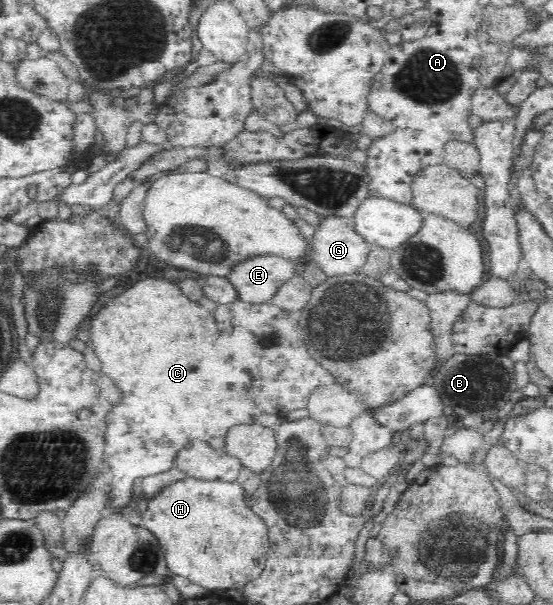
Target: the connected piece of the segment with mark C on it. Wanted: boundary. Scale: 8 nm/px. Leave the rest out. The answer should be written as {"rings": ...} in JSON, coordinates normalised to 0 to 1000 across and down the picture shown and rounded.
{"rings":[[[284,456],[284,460],[255,460],[248,463],[244,469],[237,469],[233,476],[226,476],[219,486],[197,493],[186,509],[179,509],[168,522],[165,522],[165,565],[168,565],[168,575],[172,575],[172,585],[175,592],[183,595],[183,605],[186,612],[215,635],[215,641],[226,648],[226,661],[222,668],[215,668],[215,674],[208,678],[208,684],[197,684],[197,701],[193,701],[193,714],[190,714],[190,724],[193,724],[193,764],[197,764],[201,808],[197,810],[197,838],[222,840],[233,831],[233,820],[237,818],[237,803],[244,790],[262,790],[266,787],[288,783],[306,777],[309,770],[309,757],[313,750],[331,737],[331,731],[338,731],[338,724],[367,724],[371,731],[385,731],[385,734],[400,734],[403,721],[407,721],[407,711],[410,704],[418,701],[429,701],[436,691],[447,688],[447,681],[454,681],[458,674],[458,664],[454,664],[454,651],[450,651],[450,641],[454,641],[454,625],[450,625],[450,615],[439,608],[439,605],[414,605],[414,598],[407,592],[400,592],[396,579],[382,579],[382,565],[389,559],[389,526],[385,519],[360,506],[353,496],[338,493],[320,469],[306,466],[302,460],[295,456]]]}

